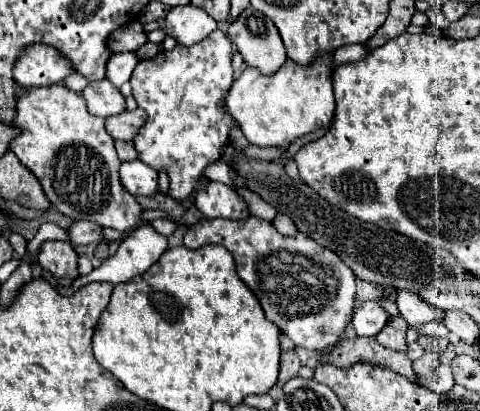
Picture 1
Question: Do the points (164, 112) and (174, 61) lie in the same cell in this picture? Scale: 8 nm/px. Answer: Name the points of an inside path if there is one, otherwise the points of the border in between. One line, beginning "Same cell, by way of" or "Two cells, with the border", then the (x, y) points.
Same cell, by way of (167, 108)

